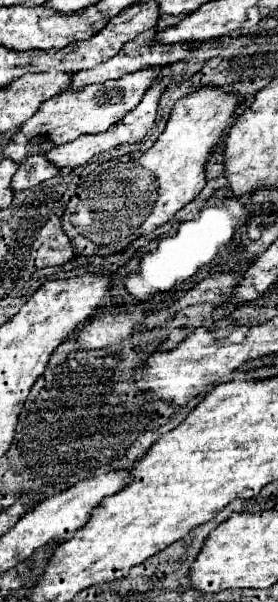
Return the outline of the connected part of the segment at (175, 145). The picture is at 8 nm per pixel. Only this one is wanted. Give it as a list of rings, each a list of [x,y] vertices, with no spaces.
[[[200,87],[174,103],[166,129],[158,141],[144,153],[136,151],[136,159],[132,159],[132,163],[136,163],[136,167],[144,167],[144,171],[152,175],[152,183],[156,183],[156,203],[152,203],[148,219],[140,223],[140,231],[154,231],[170,221],[178,209],[198,197],[206,185],[206,161],[210,151],[222,141],[228,127],[234,123],[240,103],[242,99],[236,95],[224,95],[224,91],[216,91],[216,87]]]

